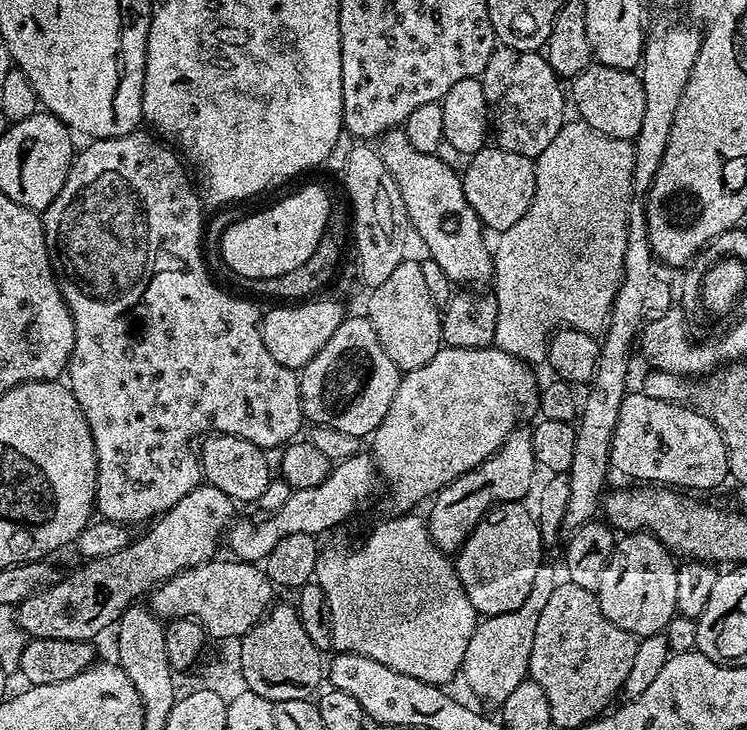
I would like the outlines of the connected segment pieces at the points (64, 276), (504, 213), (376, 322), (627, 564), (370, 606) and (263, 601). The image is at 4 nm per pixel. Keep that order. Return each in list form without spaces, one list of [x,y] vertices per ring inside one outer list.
[[[144,130],[105,140],[93,139],[85,144],[88,145],[81,152],[79,149],[75,153],[66,182],[62,190],[58,190],[58,198],[54,198],[54,202],[50,202],[48,209],[42,213],[52,273],[56,275],[58,288],[74,322],[74,350],[68,359],[66,383],[82,406],[82,414],[86,414],[86,422],[94,438],[95,511],[103,519],[114,523],[127,526],[147,525],[169,512],[175,504],[182,502],[182,498],[186,498],[186,494],[190,494],[190,490],[201,484],[202,469],[196,445],[201,438],[209,434],[237,436],[246,438],[246,442],[254,442],[254,446],[265,450],[280,450],[293,443],[299,437],[296,435],[300,432],[300,423],[305,423],[306,420],[300,397],[300,377],[293,369],[282,366],[282,362],[274,362],[270,350],[266,350],[266,342],[262,342],[260,329],[261,309],[256,309],[250,301],[243,300],[240,296],[223,292],[208,277],[208,268],[204,265],[204,248],[200,245],[200,239],[206,236],[206,216],[200,213],[201,197],[194,187],[193,177],[185,161],[167,143],[161,142],[155,135],[147,136]]]
[[[485,146],[473,156],[467,157],[465,168],[462,168],[462,179],[464,181],[464,197],[470,204],[470,210],[478,214],[481,225],[485,229],[493,228],[496,234],[510,230],[526,210],[530,210],[532,199],[536,193],[536,165],[534,160],[522,154],[510,153],[497,146]]]
[[[405,258],[403,262],[382,282],[382,286],[371,289],[366,315],[374,326],[374,334],[378,334],[378,342],[382,342],[382,350],[390,354],[390,362],[400,369],[401,373],[418,370],[418,366],[426,366],[434,354],[442,346],[440,338],[441,305],[430,298],[430,290],[426,290],[426,281],[422,275],[420,260]]]
[[[630,532],[621,535],[610,554],[610,562],[606,562],[606,570],[602,570],[602,582],[598,593],[602,614],[606,614],[606,618],[610,618],[610,622],[614,622],[614,626],[626,630],[637,638],[664,632],[672,618],[677,615],[677,567],[677,561],[672,553],[666,546],[662,546],[662,542],[657,536],[651,536],[648,532]]]
[[[396,514],[393,520],[384,520],[353,552],[344,548],[324,548],[316,563],[315,583],[326,594],[326,602],[330,602],[330,626],[332,627],[332,648],[336,652],[353,652],[366,658],[374,658],[374,662],[382,662],[382,666],[390,666],[390,670],[398,670],[402,674],[410,674],[410,678],[418,678],[427,684],[448,686],[458,676],[466,655],[466,646],[470,643],[478,623],[478,614],[474,606],[470,606],[470,598],[466,598],[466,590],[462,590],[462,582],[456,576],[456,565],[445,553],[436,549],[436,544],[428,537],[428,526],[416,514]]]
[[[220,559],[208,560],[205,564],[179,572],[165,584],[156,585],[150,592],[152,611],[164,620],[197,620],[211,639],[214,637],[220,642],[245,636],[272,608],[274,585],[259,563]]]

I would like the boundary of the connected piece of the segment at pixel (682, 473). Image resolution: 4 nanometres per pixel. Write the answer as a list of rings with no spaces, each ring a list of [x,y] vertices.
[[[643,390],[629,391],[624,397],[621,409],[618,411],[617,425],[614,426],[612,445],[610,446],[609,458],[611,467],[616,468],[624,476],[629,476],[632,482],[647,482],[652,486],[671,486],[677,490],[696,490],[692,488],[716,488],[723,480],[729,479],[728,475],[728,455],[726,454],[726,442],[722,438],[722,434],[718,430],[718,426],[714,426],[714,422],[709,416],[703,416],[701,412],[695,408],[683,403],[673,402],[670,400],[659,400],[658,398],[650,398]]]

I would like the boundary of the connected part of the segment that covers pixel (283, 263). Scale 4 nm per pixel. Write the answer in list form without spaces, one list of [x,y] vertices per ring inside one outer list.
[[[308,184],[305,188],[298,189],[293,196],[288,196],[253,216],[233,219],[219,237],[220,256],[224,259],[225,266],[230,271],[245,276],[245,281],[270,282],[275,276],[298,270],[298,266],[302,266],[302,262],[314,254],[318,242],[329,231],[333,211],[334,205],[327,190],[316,184]]]

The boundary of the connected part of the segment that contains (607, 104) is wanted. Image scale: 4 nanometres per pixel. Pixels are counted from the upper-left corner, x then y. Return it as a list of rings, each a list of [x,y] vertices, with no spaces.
[[[595,62],[588,65],[582,74],[571,77],[572,94],[570,90],[570,104],[576,107],[575,115],[594,130],[606,134],[610,138],[618,138],[629,142],[635,141],[638,130],[642,130],[642,117],[646,110],[646,90],[644,81],[635,71],[627,68],[611,68],[605,64]]]

